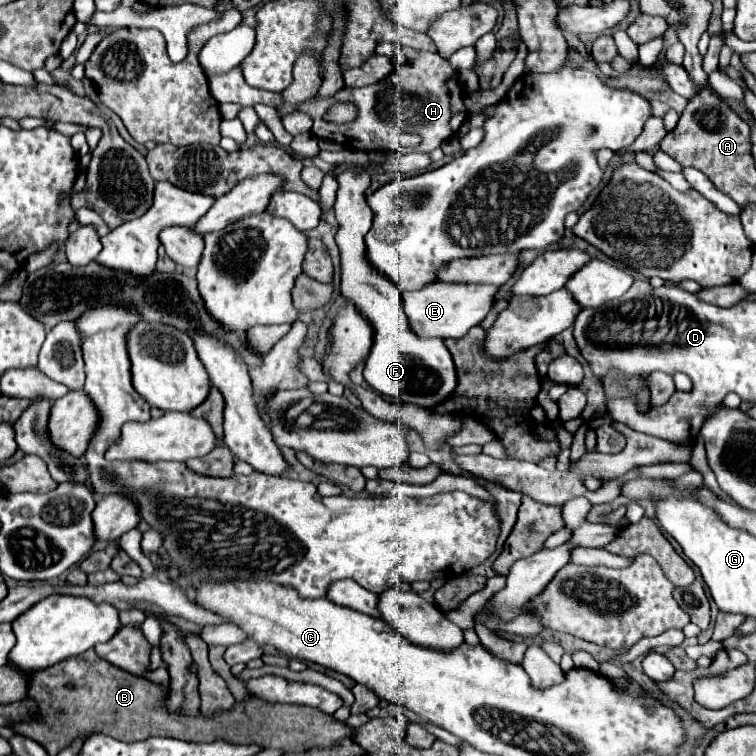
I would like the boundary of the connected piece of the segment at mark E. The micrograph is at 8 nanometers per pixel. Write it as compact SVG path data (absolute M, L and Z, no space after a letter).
M433 282L421 290L403 292L409 326L413 326L413 332L419 338L441 338L441 340L443 338L461 338L467 334L469 328L473 328L487 316L497 290L499 290L497 286L487 286L487 284Z

